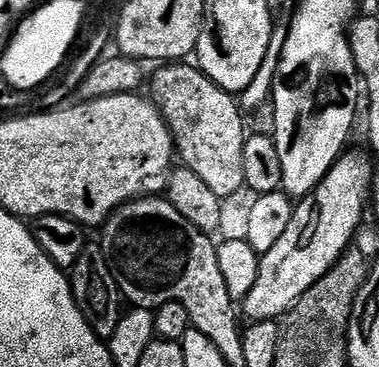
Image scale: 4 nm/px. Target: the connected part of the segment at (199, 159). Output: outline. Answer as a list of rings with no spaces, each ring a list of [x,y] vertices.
[[[165,64],[160,67],[157,75],[152,75],[153,94],[151,101],[165,117],[169,131],[173,133],[175,154],[178,159],[195,176],[199,176],[207,183],[207,188],[215,192],[222,200],[229,200],[232,194],[242,193],[245,190],[245,177],[243,176],[243,148],[247,137],[245,118],[238,99],[229,94],[219,84],[215,84],[196,65],[190,64]]]

